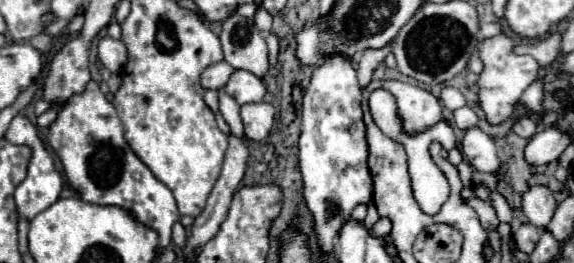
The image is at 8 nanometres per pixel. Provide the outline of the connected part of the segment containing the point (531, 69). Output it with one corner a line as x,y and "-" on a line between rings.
505,34
483,40
479,54
481,54
481,60
485,64
485,68
483,68
483,72
477,80
477,84
479,84
479,102
481,102
481,108
487,116
487,120
491,124
499,124
499,122
503,122
505,118
509,118
513,114
515,104
521,98
521,94
537,78
539,64
529,54
515,56
513,54
513,40

